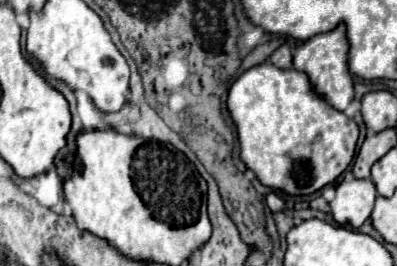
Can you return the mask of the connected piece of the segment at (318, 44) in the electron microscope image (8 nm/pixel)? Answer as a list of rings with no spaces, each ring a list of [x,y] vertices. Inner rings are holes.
[[[338,24],[332,32],[318,34],[296,48],[296,70],[306,72],[316,92],[322,94],[340,112],[346,110],[348,104],[354,100],[354,80],[348,68],[348,52],[350,52],[350,44],[344,24]]]

